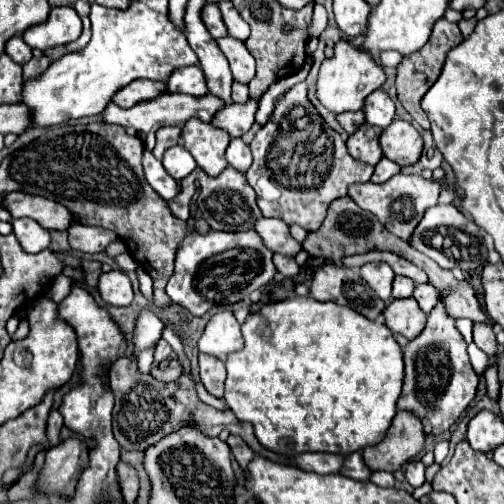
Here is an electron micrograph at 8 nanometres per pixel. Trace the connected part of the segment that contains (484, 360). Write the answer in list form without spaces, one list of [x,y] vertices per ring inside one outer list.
[[[474,342],[468,344],[468,354],[470,354],[470,364],[472,364],[472,368],[478,372],[478,376],[482,376],[482,374],[486,372],[486,368],[490,366],[488,356],[486,356]]]

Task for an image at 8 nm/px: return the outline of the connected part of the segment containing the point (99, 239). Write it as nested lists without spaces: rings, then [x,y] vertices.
[[[72,224],[72,228],[68,228],[68,240],[72,250],[80,250],[80,252],[104,252],[104,248],[116,240],[118,236],[110,230],[104,230],[100,226],[84,226],[84,224]]]

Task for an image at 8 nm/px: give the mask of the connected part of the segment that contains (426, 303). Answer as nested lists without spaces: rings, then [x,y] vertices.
[[[428,282],[416,286],[412,296],[416,298],[416,302],[420,304],[420,308],[422,308],[426,314],[430,314],[430,310],[432,310],[432,308],[436,306],[436,302],[438,302],[438,290],[436,290],[432,284],[428,284]]]

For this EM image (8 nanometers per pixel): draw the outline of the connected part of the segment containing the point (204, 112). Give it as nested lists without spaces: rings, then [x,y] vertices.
[[[168,94],[168,96],[160,96],[160,100],[150,100],[148,104],[138,104],[136,108],[128,108],[128,110],[120,108],[116,104],[110,104],[102,116],[110,124],[120,124],[124,128],[134,128],[136,132],[146,134],[146,140],[144,140],[146,150],[152,150],[154,148],[154,134],[156,134],[158,128],[162,128],[162,126],[182,126],[194,116],[202,118],[204,122],[210,122],[214,118],[214,114],[224,106],[226,106],[226,102],[216,98],[214,94],[206,94],[204,98],[192,98],[188,94]]]

